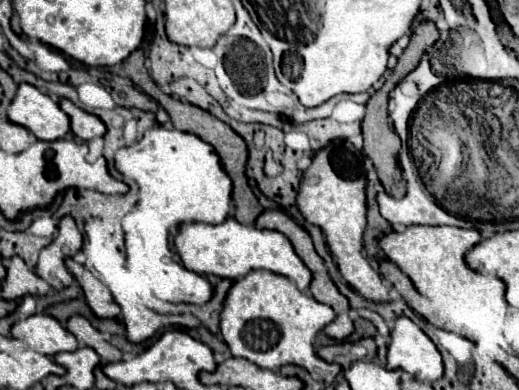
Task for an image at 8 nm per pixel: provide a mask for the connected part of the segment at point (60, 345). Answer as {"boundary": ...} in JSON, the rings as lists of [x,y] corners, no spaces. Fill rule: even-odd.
{"boundary":[[[34,314],[18,324],[18,336],[32,350],[44,356],[56,356],[58,352],[72,352],[80,346],[78,338],[68,332],[50,314]]]}

